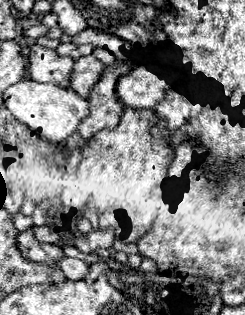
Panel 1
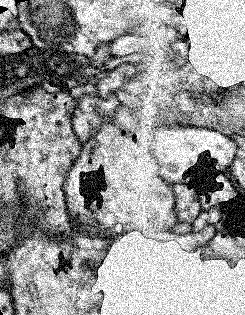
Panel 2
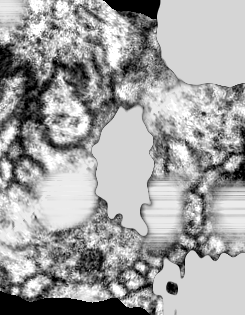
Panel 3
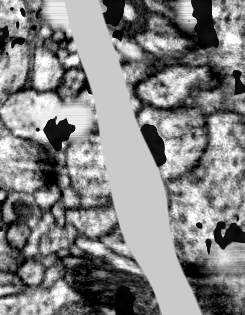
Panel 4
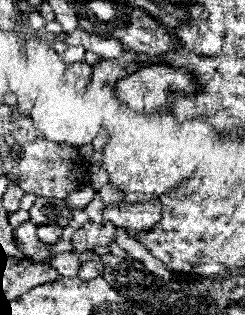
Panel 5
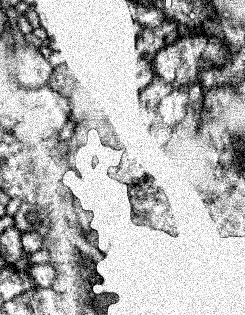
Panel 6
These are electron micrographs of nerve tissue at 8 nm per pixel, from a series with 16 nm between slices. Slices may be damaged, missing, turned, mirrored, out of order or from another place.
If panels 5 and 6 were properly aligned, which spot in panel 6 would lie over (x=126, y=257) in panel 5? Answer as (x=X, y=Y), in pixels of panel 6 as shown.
(x=77, y=254)

